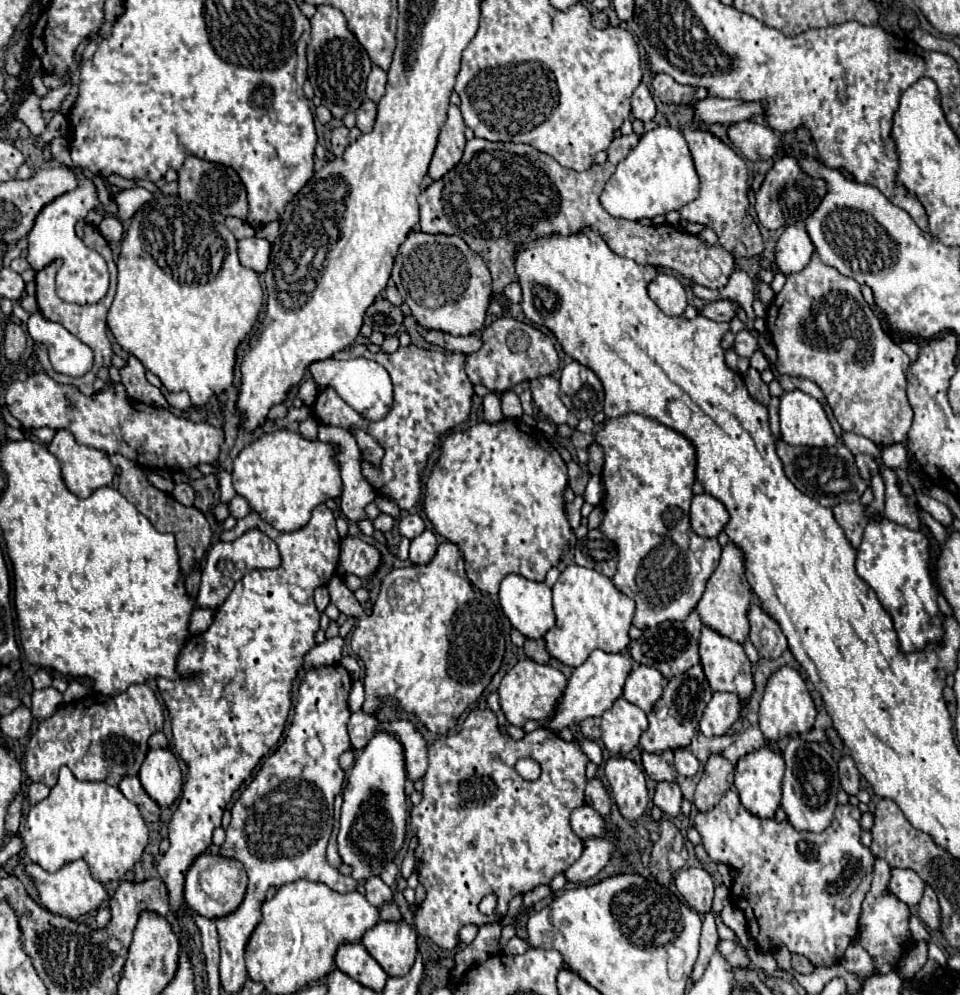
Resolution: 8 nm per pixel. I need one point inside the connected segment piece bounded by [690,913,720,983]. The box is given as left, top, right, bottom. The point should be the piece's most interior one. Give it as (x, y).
(709, 939)

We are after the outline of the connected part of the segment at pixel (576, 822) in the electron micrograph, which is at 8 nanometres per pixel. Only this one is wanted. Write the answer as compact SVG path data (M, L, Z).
M582 805L582 807L576 807L572 811L572 815L570 815L570 827L572 827L572 831L580 839L602 837L606 833L604 819L590 805Z

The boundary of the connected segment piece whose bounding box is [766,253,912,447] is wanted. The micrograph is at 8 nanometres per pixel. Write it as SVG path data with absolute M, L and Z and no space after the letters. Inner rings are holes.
M814 253L810 263L802 271L790 275L782 291L770 301L766 325L778 351L778 373L814 381L826 395L842 431L862 435L878 447L906 441L912 425L912 409L906 397L906 371L910 367L910 359L900 345L884 333L880 319L864 301L858 281L844 277L830 265L824 265L818 253Z

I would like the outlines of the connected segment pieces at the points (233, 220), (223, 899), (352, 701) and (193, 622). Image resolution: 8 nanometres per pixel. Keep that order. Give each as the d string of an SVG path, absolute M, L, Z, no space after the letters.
M226 217L224 225L234 233L236 239L244 239L244 237L254 237L256 235L254 227L250 227L246 221L240 221L238 217Z
M204 853L192 863L192 867L186 873L184 899L194 913L206 919L220 919L226 917L228 913L234 913L240 907L240 901L244 899L246 893L246 883L248 883L246 871L240 865L240 861L222 855Z
M354 681L352 691L350 691L350 697L348 697L350 711L360 711L362 709L362 703L364 703L364 687L362 687L360 681Z
M196 609L196 611L192 613L192 617L190 617L188 631L190 631L192 635L204 633L204 631L210 627L212 617L214 617L214 611L212 611L212 609Z

